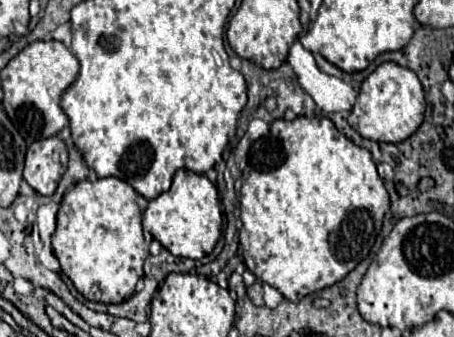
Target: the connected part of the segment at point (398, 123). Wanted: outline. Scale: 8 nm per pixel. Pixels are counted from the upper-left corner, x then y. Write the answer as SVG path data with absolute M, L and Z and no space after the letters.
M381 63L361 83L357 103L355 103L355 107L351 109L351 115L349 115L349 125L355 131L359 131L361 137L365 137L365 139L379 141L379 143L401 143L409 135L413 135L417 131L417 127L423 123L423 113L425 113L425 95L423 95L423 87L421 87L421 81L417 79L417 75L411 69L401 67L397 63Z

